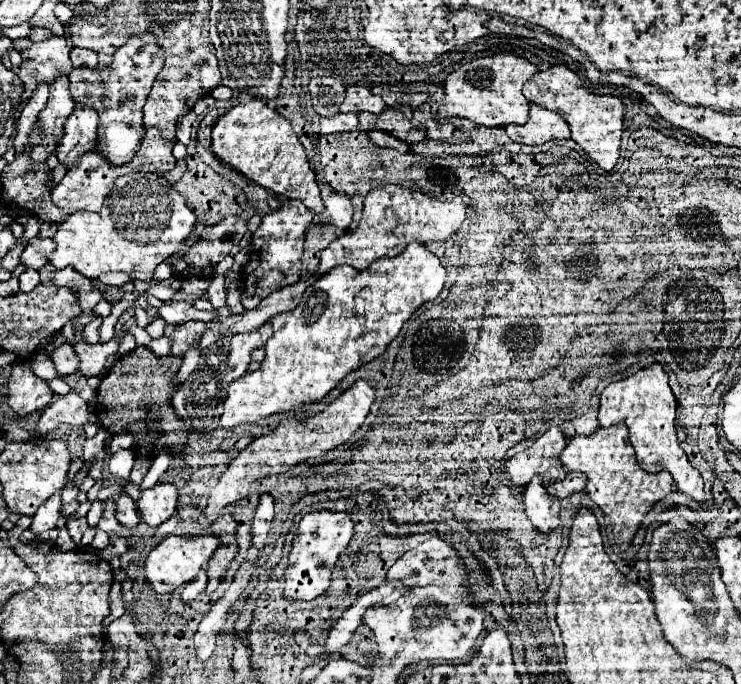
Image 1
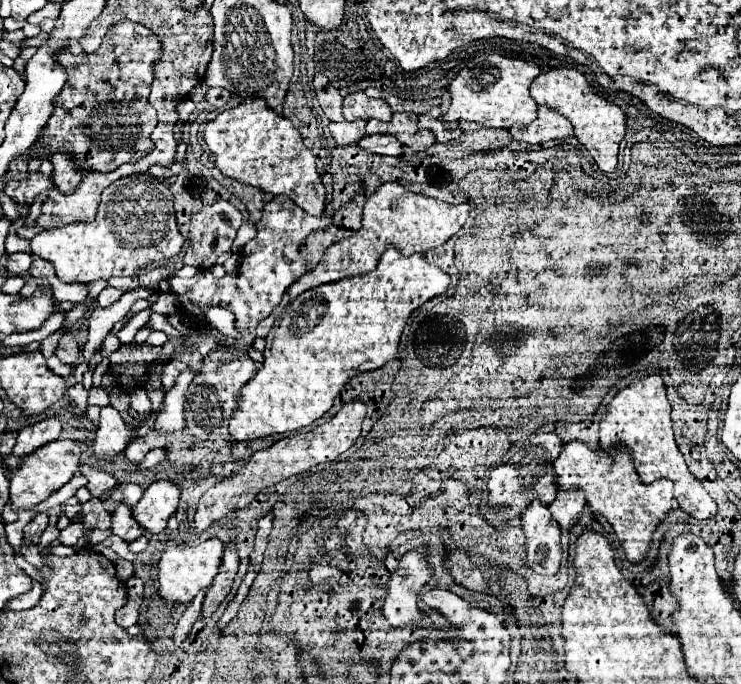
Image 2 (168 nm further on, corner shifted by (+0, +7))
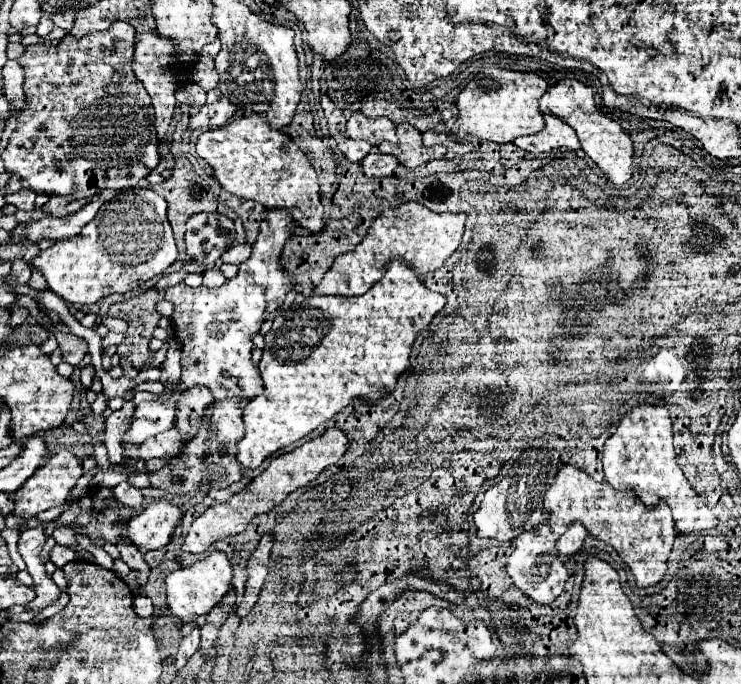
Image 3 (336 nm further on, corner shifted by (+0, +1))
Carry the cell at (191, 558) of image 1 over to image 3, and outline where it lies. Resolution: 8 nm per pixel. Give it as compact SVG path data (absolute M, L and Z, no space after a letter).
M213 551L207 559L197 561L191 567L169 573L165 583L167 583L167 605L171 613L185 623L195 621L201 615L207 615L229 593L231 577L233 577L233 569L223 551Z

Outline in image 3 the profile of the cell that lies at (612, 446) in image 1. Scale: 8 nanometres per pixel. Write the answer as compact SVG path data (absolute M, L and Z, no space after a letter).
M561 465L559 471L561 475L555 475L557 483L569 483L569 487L577 487L577 491L581 491L581 503L589 507L589 523L585 523L587 533L611 545L619 553L623 563L631 569L637 587L657 585L665 577L669 553L677 535L667 503L647 509L639 499L633 499L633 493L613 491L613 487L607 487L607 483L593 481L593 477L573 465Z

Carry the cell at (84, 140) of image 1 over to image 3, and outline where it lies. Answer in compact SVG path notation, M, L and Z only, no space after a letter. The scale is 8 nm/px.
M51 195L51 197L49 197L49 203L43 205L43 211L47 211L47 213L53 215L53 217L65 217L65 215L77 213L85 203L87 203L85 199L81 199L81 201L71 201L69 197Z

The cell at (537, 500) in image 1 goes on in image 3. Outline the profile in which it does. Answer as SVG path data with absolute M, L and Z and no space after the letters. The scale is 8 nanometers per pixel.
M537 525L531 531L521 533L517 539L513 539L513 553L507 559L507 575L511 577L513 585L527 595L531 601L539 605L551 605L563 591L563 585L567 581L567 567L559 561L555 543L559 535L553 535L549 525Z

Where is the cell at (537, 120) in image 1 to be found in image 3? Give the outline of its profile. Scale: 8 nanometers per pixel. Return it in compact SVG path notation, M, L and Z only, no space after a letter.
M545 115L545 129L537 135L527 135L521 139L515 139L515 145L523 151L531 151L531 153L547 153L553 149L571 149L571 151L579 151L579 139L575 135L575 131L561 119Z

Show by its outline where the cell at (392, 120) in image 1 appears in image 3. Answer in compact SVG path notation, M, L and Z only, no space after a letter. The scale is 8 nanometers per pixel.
M409 123L397 125L397 137L399 137L397 143L381 143L381 147L377 147L375 151L397 157L397 161L409 169L425 165L433 159L441 159L447 153L447 149L441 145L435 145L431 149L423 147L421 133L415 127L411 127Z

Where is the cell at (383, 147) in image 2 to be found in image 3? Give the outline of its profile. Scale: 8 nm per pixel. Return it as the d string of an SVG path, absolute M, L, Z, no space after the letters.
M369 153L361 161L363 173L367 177L391 177L393 169L397 167L397 159L393 155L383 155L383 153Z

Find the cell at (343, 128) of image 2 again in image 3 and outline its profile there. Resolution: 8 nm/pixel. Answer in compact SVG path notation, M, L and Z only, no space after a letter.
M345 139L343 143L339 143L339 151L353 163L361 163L365 155L369 155L371 147L365 141L353 141L353 139Z

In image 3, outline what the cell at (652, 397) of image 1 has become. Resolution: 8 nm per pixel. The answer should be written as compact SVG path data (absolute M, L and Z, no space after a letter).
M639 405L631 409L619 423L617 431L605 441L603 447L603 469L605 469L605 481L617 489L617 491L631 491L645 507L655 507L661 499L667 501L667 505L673 511L673 521L675 529L683 535L689 533L699 533L705 529L713 529L717 525L715 515L709 511L709 507L703 503L703 499L695 493L695 489L687 483L681 467L675 461L675 451L673 451L673 429L671 429L671 419L669 411L665 407L657 405Z

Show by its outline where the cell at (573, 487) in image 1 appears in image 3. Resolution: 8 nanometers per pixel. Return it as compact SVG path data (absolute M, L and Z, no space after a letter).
M573 523L557 541L557 553L561 557L561 563L567 563L573 555L577 555L583 547L583 541L587 537L587 531L583 529L583 525Z

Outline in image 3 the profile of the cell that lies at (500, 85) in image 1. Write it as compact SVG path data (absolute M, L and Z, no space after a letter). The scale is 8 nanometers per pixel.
M495 67L493 75L477 73L459 93L459 119L453 123L451 133L455 137L471 135L493 143L513 143L521 135L535 135L545 127L539 111L539 99L545 91L547 81L535 73L517 73L499 67Z

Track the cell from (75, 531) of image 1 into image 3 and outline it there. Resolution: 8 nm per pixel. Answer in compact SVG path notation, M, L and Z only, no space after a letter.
M55 545L51 549L51 561L61 569L63 565L71 563L77 559L77 553L71 549L71 547L63 547L63 545Z

